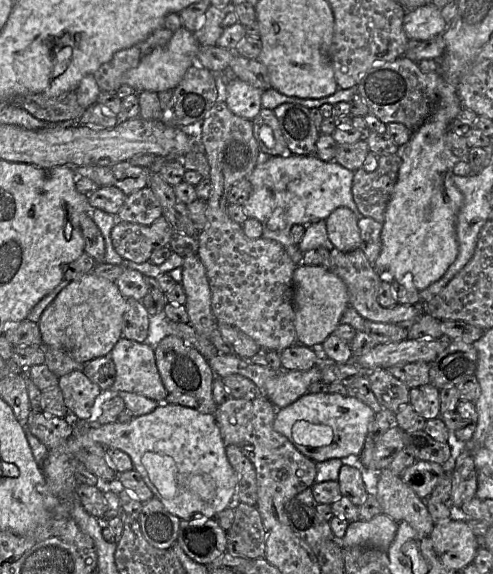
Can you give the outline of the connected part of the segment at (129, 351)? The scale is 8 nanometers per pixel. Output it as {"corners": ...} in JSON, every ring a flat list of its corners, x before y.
{"corners":[[121,337,106,356,111,358,116,368,110,391,126,391,158,402,165,401,168,391,157,369,154,347]]}

